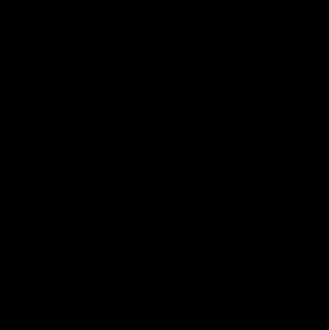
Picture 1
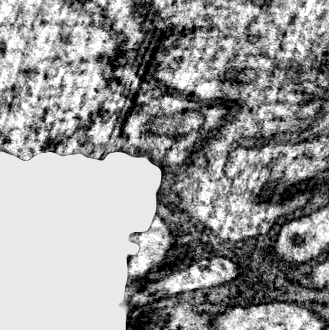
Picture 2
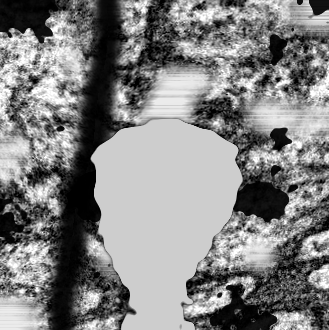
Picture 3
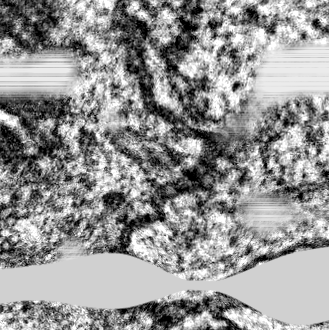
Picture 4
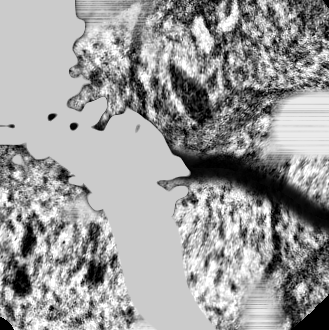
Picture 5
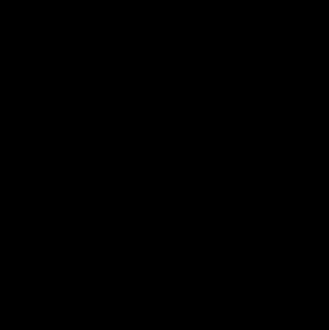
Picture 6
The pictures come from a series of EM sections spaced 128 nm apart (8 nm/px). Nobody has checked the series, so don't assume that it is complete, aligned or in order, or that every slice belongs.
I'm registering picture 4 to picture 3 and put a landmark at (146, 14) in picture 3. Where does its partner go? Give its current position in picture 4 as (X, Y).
(203, 3)

